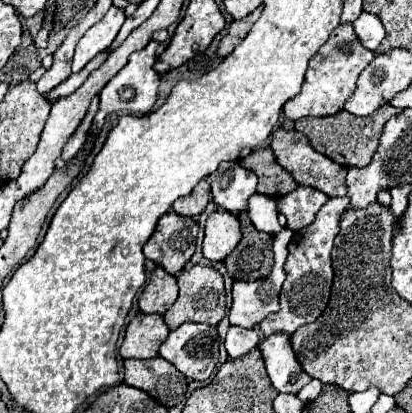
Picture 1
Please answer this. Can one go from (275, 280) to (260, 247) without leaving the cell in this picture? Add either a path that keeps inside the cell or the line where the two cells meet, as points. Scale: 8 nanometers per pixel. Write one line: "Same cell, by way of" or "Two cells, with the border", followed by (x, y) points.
Two cells, with the border (235, 281), (255, 281), (266, 278), (267, 276), (269, 276), (269, 274), (271, 274), (274, 264), (274, 237)

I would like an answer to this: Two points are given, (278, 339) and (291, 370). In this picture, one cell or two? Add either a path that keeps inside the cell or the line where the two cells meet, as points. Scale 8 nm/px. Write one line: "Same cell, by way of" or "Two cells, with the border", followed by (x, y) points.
Same cell, by way of (279, 355)

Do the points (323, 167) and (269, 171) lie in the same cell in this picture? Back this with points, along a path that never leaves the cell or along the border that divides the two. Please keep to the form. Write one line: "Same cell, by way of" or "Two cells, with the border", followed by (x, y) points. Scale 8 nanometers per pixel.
Two cells, with the border (269, 144), (270, 147), (273, 149), (278, 165), (281, 165), (282, 169), (287, 169), (293, 175), (293, 178), (298, 182), (298, 186)

